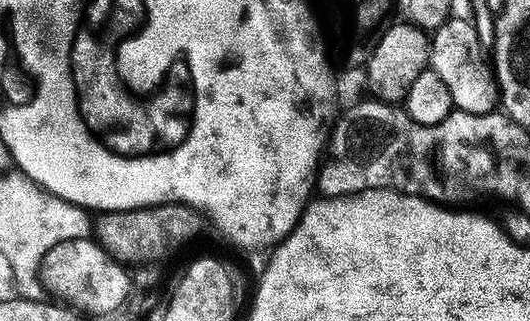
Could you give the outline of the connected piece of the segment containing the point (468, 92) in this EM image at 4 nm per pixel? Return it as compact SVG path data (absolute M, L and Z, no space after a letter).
M450 17L432 32L429 44L429 67L435 73L439 73L443 85L447 85L456 110L486 115L488 111L498 106L499 92L490 60L486 52L481 49L477 31L468 18L465 20Z

